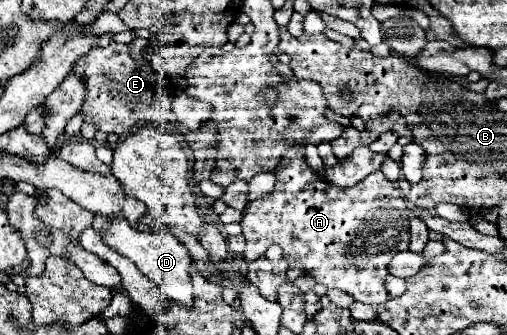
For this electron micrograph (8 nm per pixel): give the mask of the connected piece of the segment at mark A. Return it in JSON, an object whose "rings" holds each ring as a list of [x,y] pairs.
{"rings":[[[292,147],[276,167],[276,185],[262,199],[250,201],[244,209],[242,235],[246,239],[244,257],[248,261],[258,259],[270,245],[280,245],[284,249],[284,259],[290,265],[302,265],[304,275],[316,279],[316,283],[326,285],[328,289],[340,289],[352,295],[360,303],[384,303],[390,299],[384,283],[388,273],[388,263],[394,253],[408,249],[410,229],[408,217],[410,209],[400,197],[396,183],[388,181],[382,171],[370,173],[354,187],[336,187],[324,177],[316,175],[304,161],[304,147]]]}

